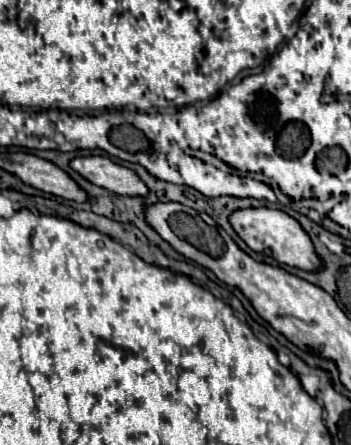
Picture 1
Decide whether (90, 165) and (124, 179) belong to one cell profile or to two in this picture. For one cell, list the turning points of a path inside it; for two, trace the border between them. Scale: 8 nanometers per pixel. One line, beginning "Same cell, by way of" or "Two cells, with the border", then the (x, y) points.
Same cell, by way of (115, 183)

